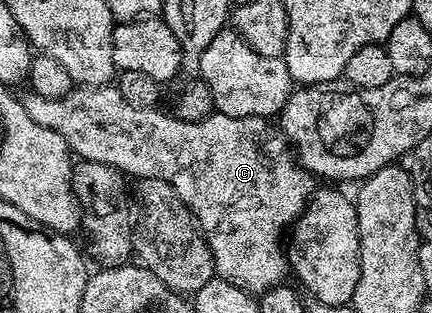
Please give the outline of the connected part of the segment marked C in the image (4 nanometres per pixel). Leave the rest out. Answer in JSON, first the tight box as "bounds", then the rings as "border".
{"bounds":[22,85,317,293],"border":[[[115,85],[101,87],[76,86],[65,97],[50,99],[34,93],[22,96],[25,113],[51,129],[65,140],[68,148],[87,163],[100,163],[116,167],[124,176],[136,175],[136,180],[164,179],[170,190],[176,191],[186,205],[213,253],[215,273],[248,293],[262,293],[278,287],[289,275],[289,260],[285,254],[285,236],[289,228],[307,208],[317,190],[316,176],[300,167],[298,162],[274,163],[259,148],[258,119],[238,119],[213,114],[205,121],[186,123],[174,114],[154,111],[151,107],[138,107],[123,99]]]}

